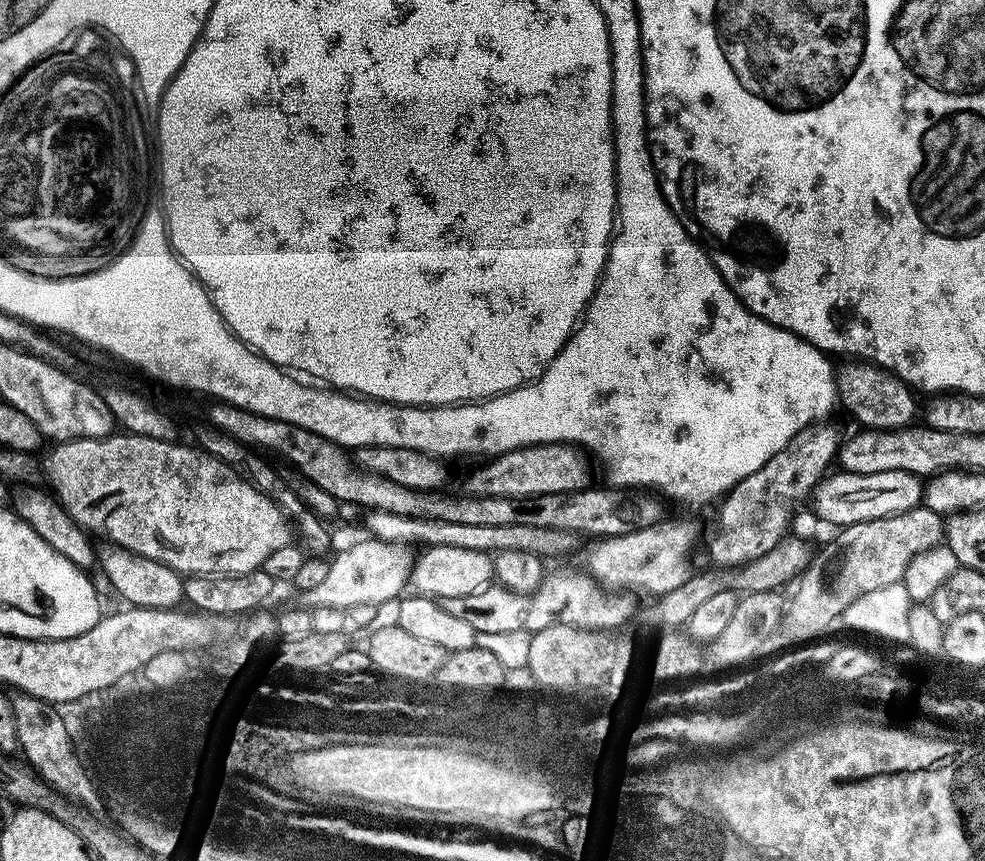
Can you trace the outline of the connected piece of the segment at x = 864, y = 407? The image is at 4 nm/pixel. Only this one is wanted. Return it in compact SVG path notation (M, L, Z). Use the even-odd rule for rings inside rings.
M848 362L844 369L836 372L836 395L839 407L845 408L859 427L877 432L894 432L907 428L916 416L916 400L913 389L893 376L887 368L878 368L867 362Z

